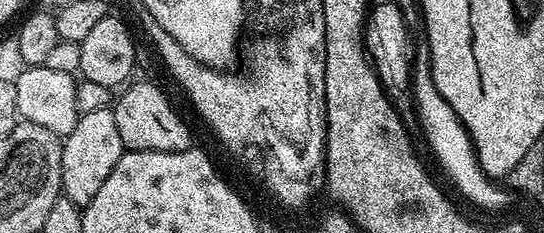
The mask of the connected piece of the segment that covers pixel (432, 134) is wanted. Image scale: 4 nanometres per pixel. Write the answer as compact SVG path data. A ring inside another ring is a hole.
M420 43L417 50L415 47L411 71L410 89L413 96L413 106L416 109L417 123L420 129L422 128L441 168L468 201L484 210L500 211L502 208L502 190L498 186L501 185L489 178L481 168L476 158L476 150L472 146L472 138L465 132L457 114L438 92L437 86L433 82L427 43Z

